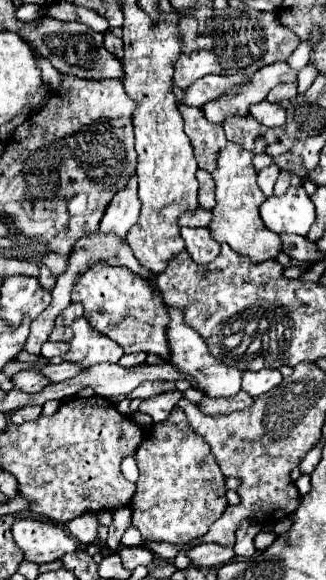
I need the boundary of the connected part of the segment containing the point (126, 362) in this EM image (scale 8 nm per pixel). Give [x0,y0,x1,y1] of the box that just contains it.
[119,353,147,369]

